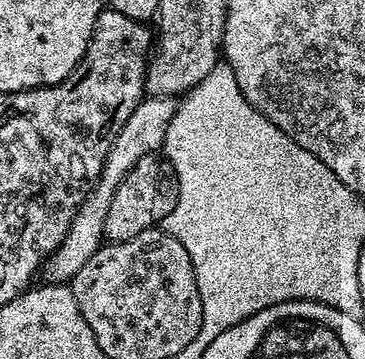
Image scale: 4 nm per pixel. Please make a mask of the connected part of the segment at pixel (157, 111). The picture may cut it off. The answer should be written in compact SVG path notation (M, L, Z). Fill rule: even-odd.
M146 96L136 110L124 122L124 130L116 134L116 142L112 142L112 150L108 150L108 158L104 162L98 181L93 184L82 205L76 210L72 222L68 226L65 238L55 252L51 252L44 265L45 279L51 284L66 284L84 267L84 262L96 254L96 250L104 243L104 218L108 218L108 210L112 206L112 194L116 194L116 186L124 182L126 175L140 162L140 158L155 155L161 149L166 137L168 122L172 122L176 100L173 96Z

